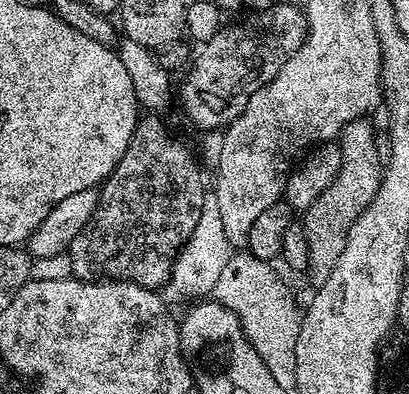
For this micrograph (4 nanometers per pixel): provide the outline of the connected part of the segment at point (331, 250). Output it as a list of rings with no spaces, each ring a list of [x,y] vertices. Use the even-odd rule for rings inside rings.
[[[359,118],[344,125],[336,143],[340,150],[340,168],[335,177],[332,178],[330,185],[324,190],[308,210],[301,213],[300,223],[304,234],[308,240],[308,266],[306,272],[312,270],[324,270],[330,272],[333,270],[340,254],[344,250],[345,240],[348,238],[349,228],[356,222],[358,216],[368,206],[381,184],[383,157],[378,154],[378,144],[374,141],[374,128],[369,124],[369,119]]]

